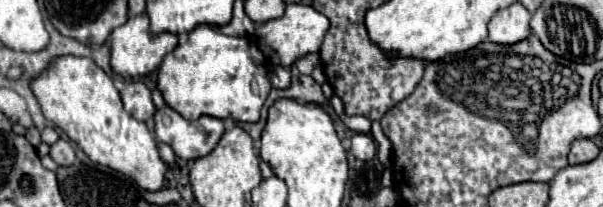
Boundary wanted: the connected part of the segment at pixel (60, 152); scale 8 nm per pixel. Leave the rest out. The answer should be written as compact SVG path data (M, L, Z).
M58 139L58 141L50 147L50 157L52 157L58 165L72 165L72 163L74 163L74 149L70 147L68 141Z

